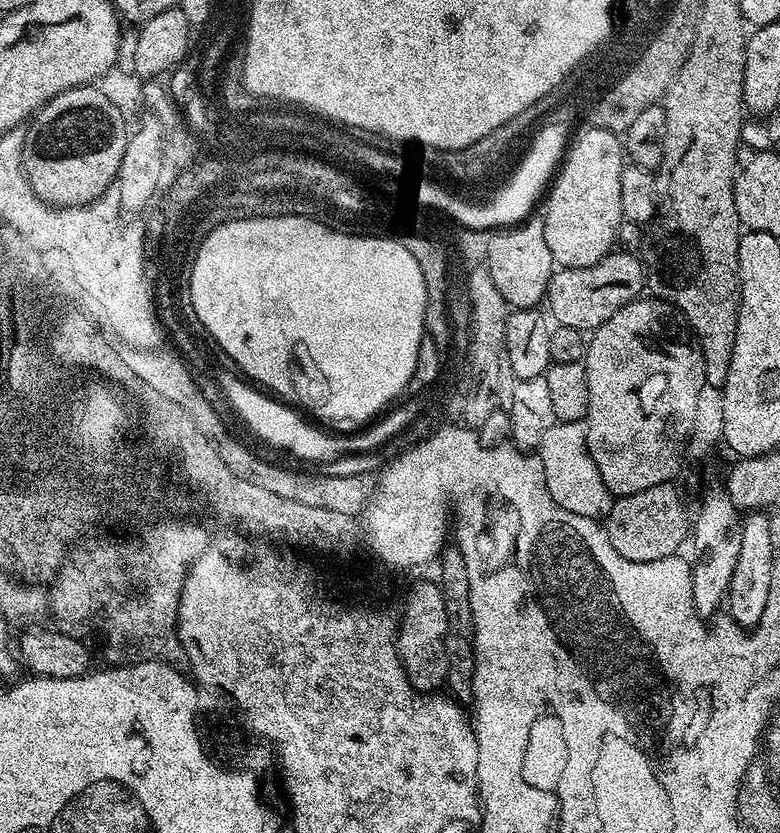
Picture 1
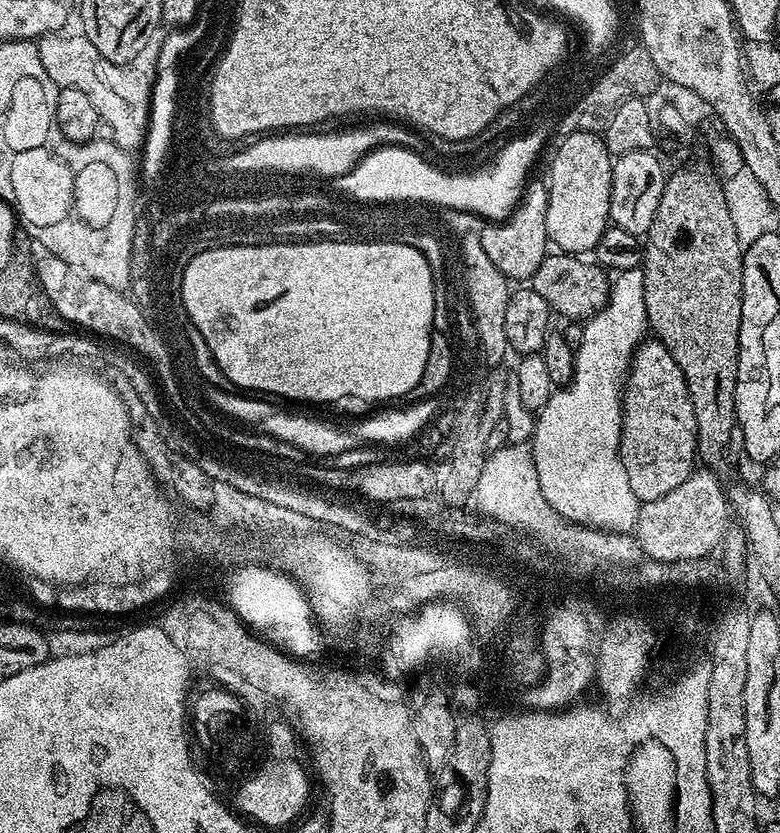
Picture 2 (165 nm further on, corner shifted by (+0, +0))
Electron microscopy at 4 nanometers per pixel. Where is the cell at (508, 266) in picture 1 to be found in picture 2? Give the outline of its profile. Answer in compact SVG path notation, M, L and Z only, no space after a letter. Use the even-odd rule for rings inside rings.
M533 179L524 189L523 197L515 212L508 219L489 223L480 231L480 245L490 257L490 262L498 266L503 276L512 282L531 281L534 270L542 266L550 252L550 241L546 228L546 206L548 205L548 185L543 179Z

